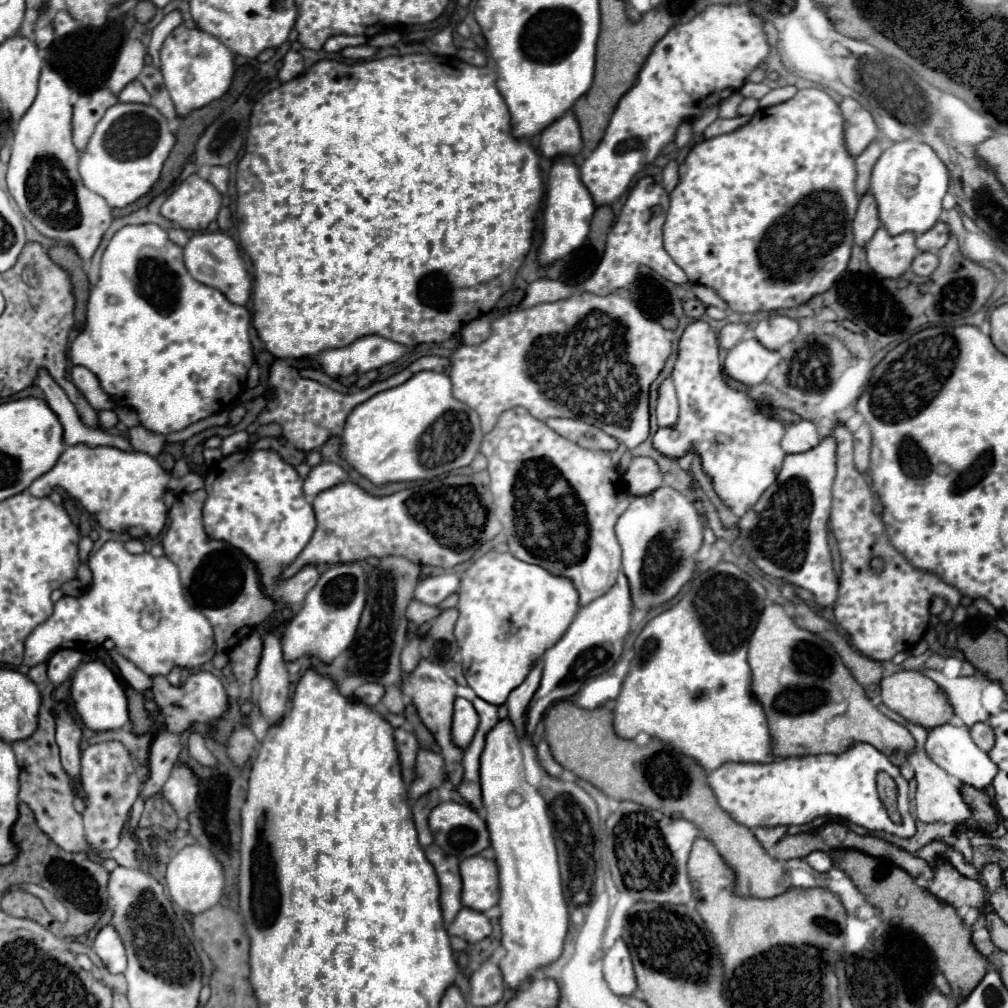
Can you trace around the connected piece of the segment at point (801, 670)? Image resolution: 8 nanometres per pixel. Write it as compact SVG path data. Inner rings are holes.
M772 604L764 608L758 626L750 638L748 664L752 670L752 692L756 700L762 704L764 714L768 718L768 730L772 736L772 754L776 758L808 756L808 754L840 754L848 750L854 742L868 742L890 758L896 752L902 752L902 756L906 756L914 748L912 734L904 726L886 718L876 706L870 704L860 684L852 680L852 674L848 672L848 668L844 668L840 656L836 656L836 650L820 636L798 628L782 606Z

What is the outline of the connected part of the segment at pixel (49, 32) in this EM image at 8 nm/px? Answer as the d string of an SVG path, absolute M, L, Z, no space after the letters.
M46 26L46 28L40 28L38 32L36 32L36 44L38 44L38 48L48 48L50 44L54 42L54 30L52 30L52 26Z

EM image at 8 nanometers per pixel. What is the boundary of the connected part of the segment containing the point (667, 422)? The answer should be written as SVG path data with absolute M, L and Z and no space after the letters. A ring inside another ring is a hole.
M666 378L660 384L658 392L660 392L658 408L656 408L658 424L660 426L674 426L678 420L678 400L676 400L676 390L674 390L672 378Z

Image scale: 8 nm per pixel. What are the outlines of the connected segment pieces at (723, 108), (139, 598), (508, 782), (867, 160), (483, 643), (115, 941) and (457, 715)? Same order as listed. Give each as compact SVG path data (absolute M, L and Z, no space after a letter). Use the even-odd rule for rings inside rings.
M740 92L732 94L730 98L726 98L726 100L720 104L720 116L722 116L722 118L736 118L736 116L738 116L736 108L738 108L740 102L742 102L742 94L740 94Z
M110 540L90 556L88 564L92 570L92 586L86 588L80 596L62 596L54 604L54 614L44 624L34 628L34 632L26 640L26 652L24 652L26 666L36 666L44 662L48 654L54 650L62 648L80 650L80 646L84 650L96 648L106 638L114 640L116 650L148 676L158 676L158 674L166 676L174 666L198 668L204 662L212 660L212 656L216 654L212 624L208 624L206 616L196 612L196 608L192 608L186 602L182 594L178 568L166 556L154 558L150 552L130 554L122 542Z
M508 718L500 720L486 736L486 746L480 758L480 782L500 880L500 928L502 944L506 948L500 970L510 988L520 988L530 982L530 976L536 970L552 964L562 954L562 944L568 932L568 908L562 894L548 808L540 792L524 780L520 738ZM510 794L518 794L522 802L510 806Z
M872 142L858 158L856 158L856 192L858 196L864 196L864 192L868 192L870 186L870 174L872 168L876 164L876 160L880 158L882 148L878 142Z
M494 550L464 570L456 608L460 618L454 636L460 646L466 682L478 698L494 706L502 706L508 694L526 680L528 672L564 636L580 610L572 580L552 576L538 564L524 564L508 552L500 554Z
M104 926L96 940L94 940L94 952L98 954L98 958L102 960L102 964L112 972L112 974L120 974L126 970L126 954L124 954L124 946L122 940L118 936L118 932L114 930L114 926Z
M458 698L454 704L454 722L452 722L452 740L456 740L458 748L468 748L468 744L472 742L472 736L476 734L478 728L478 716L474 706L464 700Z

